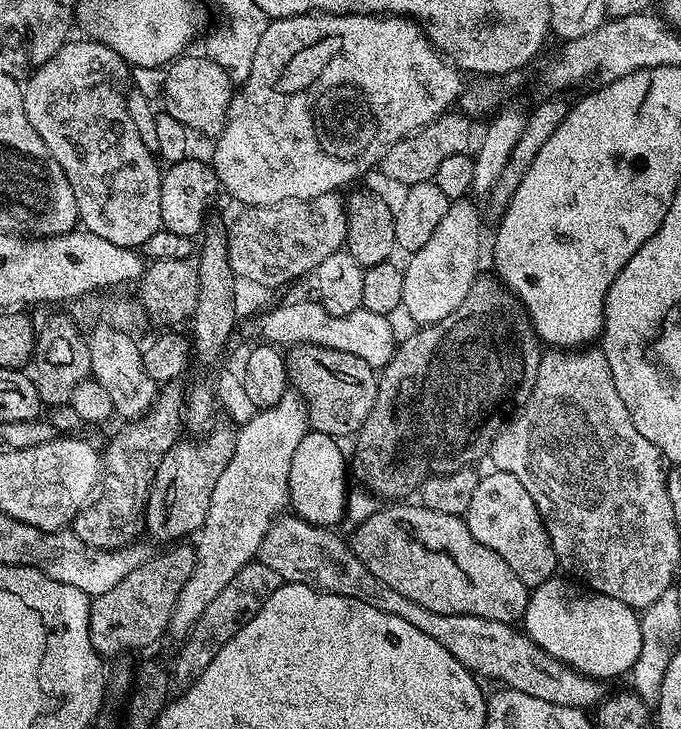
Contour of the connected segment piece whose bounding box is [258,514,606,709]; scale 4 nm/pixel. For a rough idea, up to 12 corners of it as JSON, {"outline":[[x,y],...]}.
{"outline":[[281,514],[259,563],[398,614],[477,677],[587,709],[605,685],[511,624],[434,614],[328,526]]}

